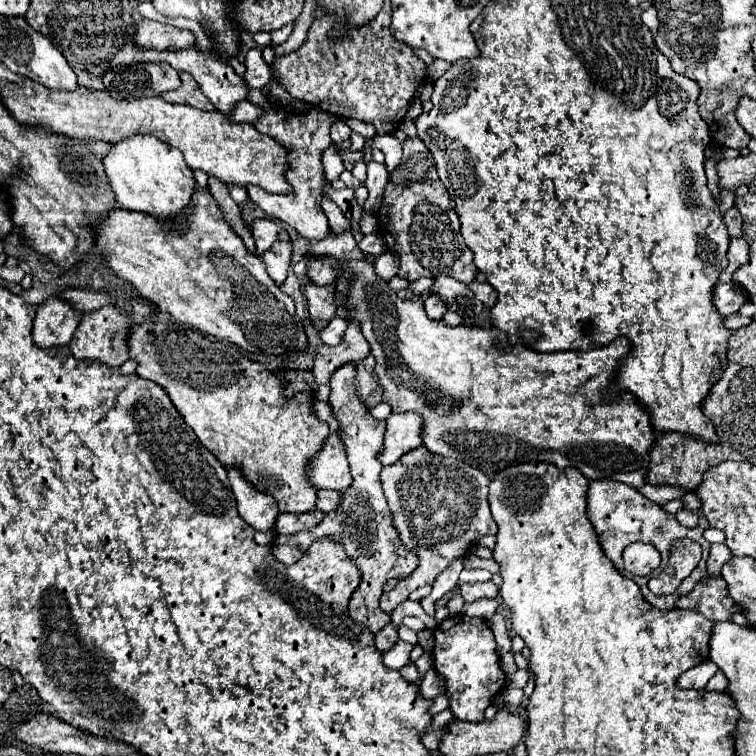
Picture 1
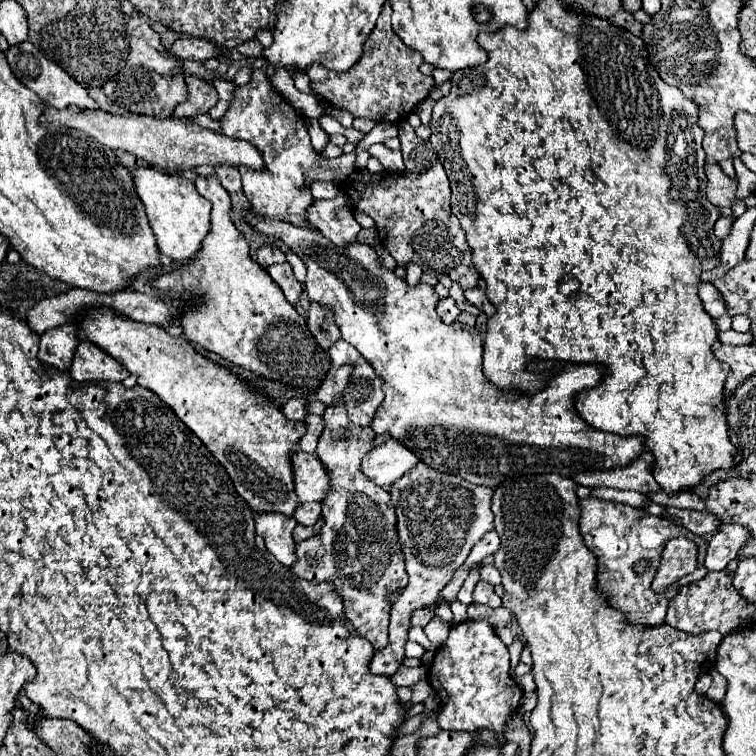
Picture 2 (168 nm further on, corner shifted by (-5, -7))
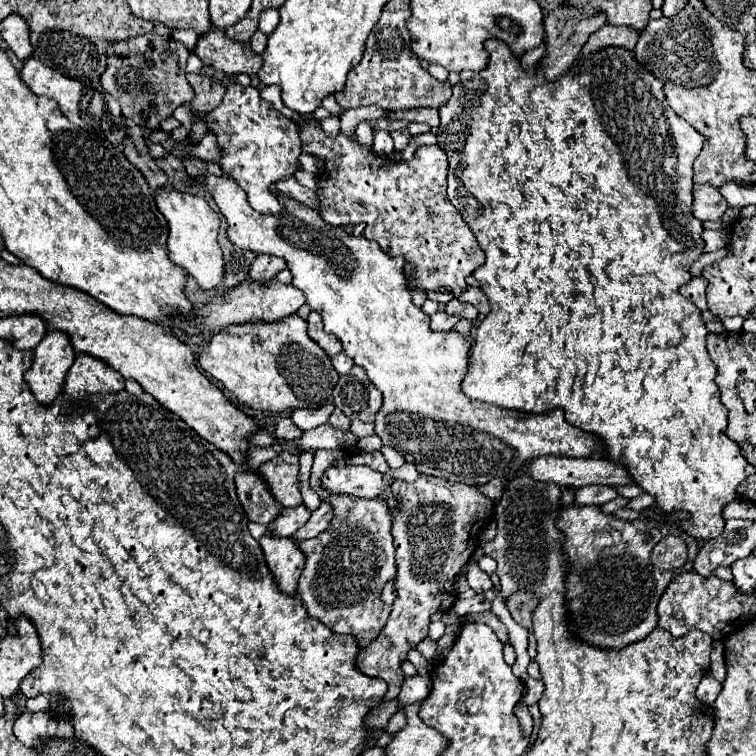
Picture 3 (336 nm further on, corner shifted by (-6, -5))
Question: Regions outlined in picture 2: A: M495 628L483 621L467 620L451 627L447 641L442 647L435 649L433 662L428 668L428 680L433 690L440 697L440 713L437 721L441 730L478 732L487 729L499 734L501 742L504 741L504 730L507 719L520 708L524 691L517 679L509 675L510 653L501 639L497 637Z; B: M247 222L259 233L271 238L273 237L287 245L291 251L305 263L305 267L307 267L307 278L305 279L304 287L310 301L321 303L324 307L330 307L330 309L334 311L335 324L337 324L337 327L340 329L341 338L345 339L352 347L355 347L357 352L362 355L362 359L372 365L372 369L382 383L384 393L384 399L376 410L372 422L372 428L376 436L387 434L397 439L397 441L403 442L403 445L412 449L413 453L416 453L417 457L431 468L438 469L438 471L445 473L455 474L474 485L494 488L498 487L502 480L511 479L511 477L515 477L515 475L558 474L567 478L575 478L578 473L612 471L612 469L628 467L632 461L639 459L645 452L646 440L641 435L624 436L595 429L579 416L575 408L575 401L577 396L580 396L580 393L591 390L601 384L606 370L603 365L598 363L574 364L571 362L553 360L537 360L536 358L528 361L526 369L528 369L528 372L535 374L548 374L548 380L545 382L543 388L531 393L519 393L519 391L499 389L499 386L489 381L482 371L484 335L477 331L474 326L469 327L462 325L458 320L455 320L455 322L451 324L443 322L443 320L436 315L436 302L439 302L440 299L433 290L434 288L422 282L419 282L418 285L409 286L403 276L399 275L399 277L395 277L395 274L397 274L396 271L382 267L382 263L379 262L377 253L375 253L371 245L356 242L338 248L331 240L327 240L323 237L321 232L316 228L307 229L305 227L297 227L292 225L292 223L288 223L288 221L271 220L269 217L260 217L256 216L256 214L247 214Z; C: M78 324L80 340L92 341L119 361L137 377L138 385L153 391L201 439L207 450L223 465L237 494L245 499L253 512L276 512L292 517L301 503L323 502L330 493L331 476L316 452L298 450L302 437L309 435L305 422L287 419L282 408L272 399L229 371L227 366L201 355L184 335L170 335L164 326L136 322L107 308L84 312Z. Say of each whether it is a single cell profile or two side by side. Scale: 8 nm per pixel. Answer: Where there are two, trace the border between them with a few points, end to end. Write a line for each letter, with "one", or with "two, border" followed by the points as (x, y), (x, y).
A: one
B: one
C: two, border (298, 450), (291, 456), (291, 460), (294, 491), (301, 502)

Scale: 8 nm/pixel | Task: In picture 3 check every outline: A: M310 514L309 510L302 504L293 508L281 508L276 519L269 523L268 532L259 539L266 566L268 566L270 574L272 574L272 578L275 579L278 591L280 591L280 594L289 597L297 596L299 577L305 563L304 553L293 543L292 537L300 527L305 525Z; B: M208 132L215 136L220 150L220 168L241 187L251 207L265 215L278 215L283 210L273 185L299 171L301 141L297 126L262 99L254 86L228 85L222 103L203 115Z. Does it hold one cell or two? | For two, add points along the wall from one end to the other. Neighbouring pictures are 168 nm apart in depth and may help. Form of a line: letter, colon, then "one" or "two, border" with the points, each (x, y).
A: two, border (268, 533), (275, 537), (291, 538)
B: one

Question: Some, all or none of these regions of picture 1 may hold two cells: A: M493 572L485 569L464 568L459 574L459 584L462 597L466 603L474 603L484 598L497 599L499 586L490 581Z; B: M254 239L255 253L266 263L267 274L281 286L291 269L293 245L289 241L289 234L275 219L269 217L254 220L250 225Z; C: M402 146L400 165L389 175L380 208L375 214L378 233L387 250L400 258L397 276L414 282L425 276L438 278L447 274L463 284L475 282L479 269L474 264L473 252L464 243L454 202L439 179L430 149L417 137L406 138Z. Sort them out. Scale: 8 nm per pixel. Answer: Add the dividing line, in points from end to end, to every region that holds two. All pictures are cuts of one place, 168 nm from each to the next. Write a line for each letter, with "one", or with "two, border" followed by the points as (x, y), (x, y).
A: two, border (489, 581), (465, 582), (461, 585)
B: two, border (288, 241), (277, 240), (261, 257)
C: two, border (439, 179), (433, 181), (411, 181), (406, 184), (388, 181)

